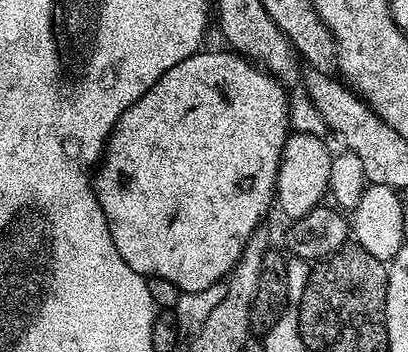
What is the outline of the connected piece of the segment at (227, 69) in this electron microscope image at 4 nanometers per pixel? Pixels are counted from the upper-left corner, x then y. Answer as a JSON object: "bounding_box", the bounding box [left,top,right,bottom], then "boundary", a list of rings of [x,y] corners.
{"bounding_box":[92,51,292,293],"boundary":[[[199,51],[193,53],[188,59],[177,61],[176,67],[172,67],[168,71],[164,71],[164,75],[159,77],[148,92],[140,99],[136,99],[136,103],[132,103],[132,107],[128,107],[128,111],[124,111],[124,115],[120,115],[120,119],[114,124],[114,130],[110,132],[110,138],[106,141],[106,151],[102,155],[100,164],[97,166],[96,172],[92,177],[94,194],[98,197],[100,207],[104,211],[104,215],[108,219],[108,227],[112,231],[112,243],[116,243],[116,251],[120,251],[120,259],[124,259],[124,263],[128,263],[128,267],[132,267],[132,271],[141,273],[143,277],[159,277],[160,279],[168,279],[168,283],[176,283],[176,287],[184,293],[188,291],[204,291],[204,287],[212,287],[212,283],[229,278],[230,270],[240,259],[240,255],[244,251],[244,247],[248,243],[248,239],[253,235],[254,230],[263,224],[262,221],[269,211],[270,205],[275,204],[276,179],[278,178],[278,168],[282,162],[282,152],[286,146],[286,138],[290,136],[292,130],[290,128],[290,98],[286,89],[277,79],[271,77],[265,69],[254,64],[249,57],[243,57],[241,53],[233,51],[225,51],[226,53],[206,53],[207,51]]]}

